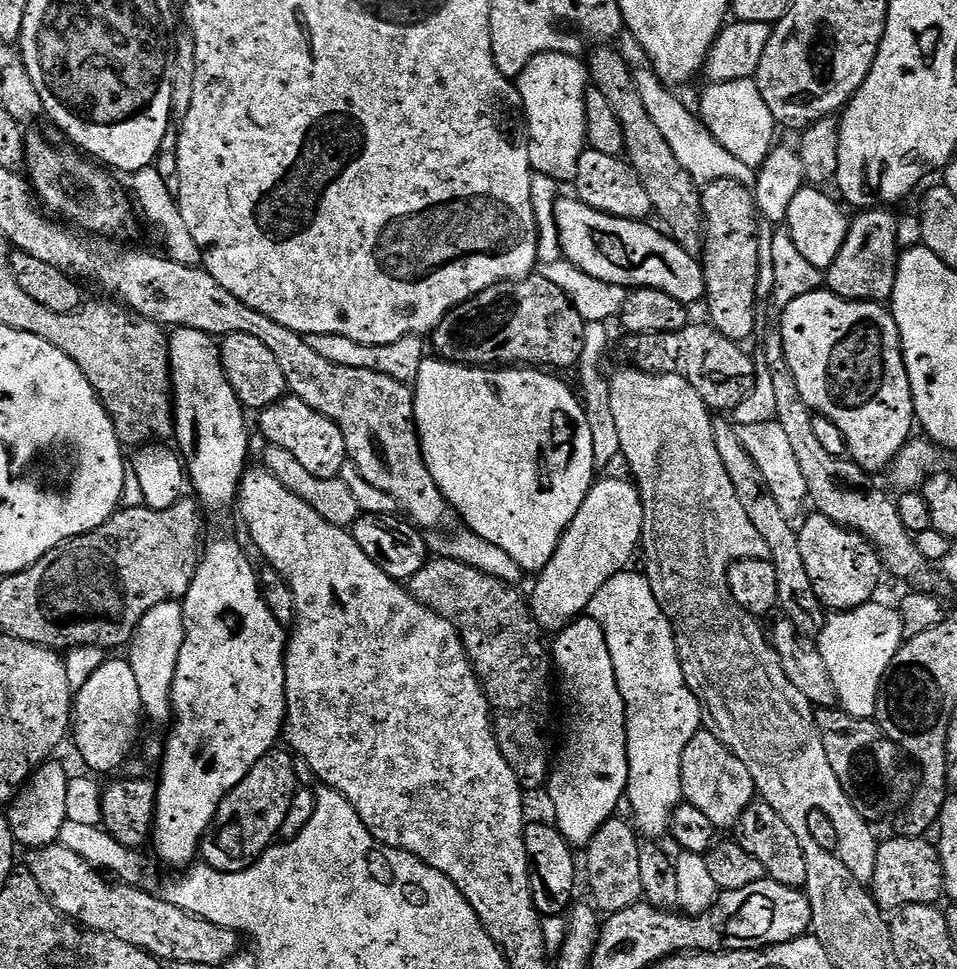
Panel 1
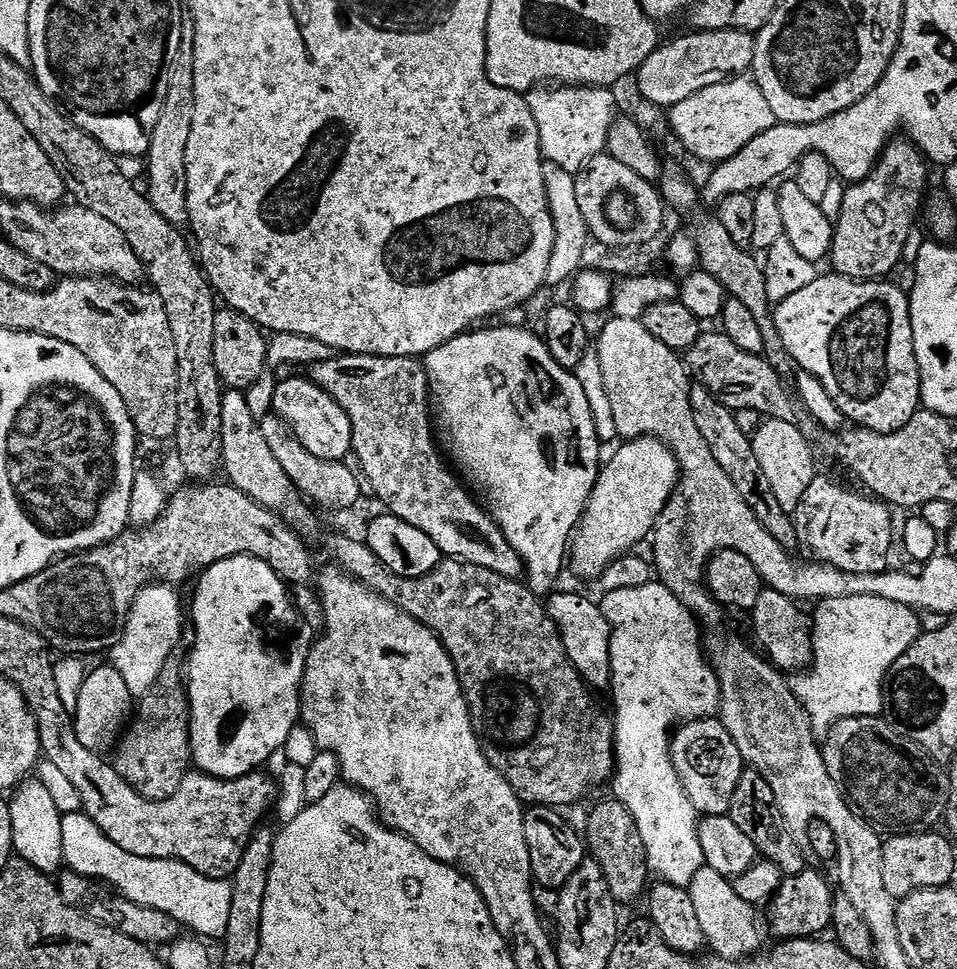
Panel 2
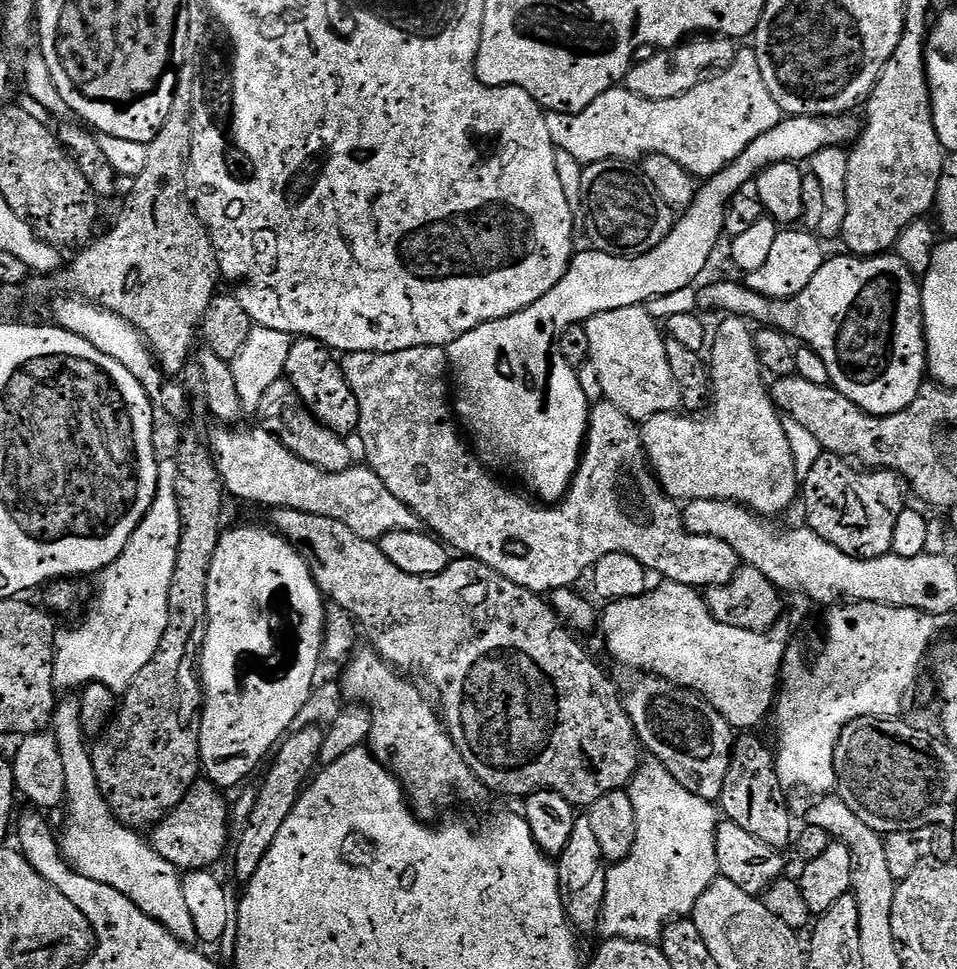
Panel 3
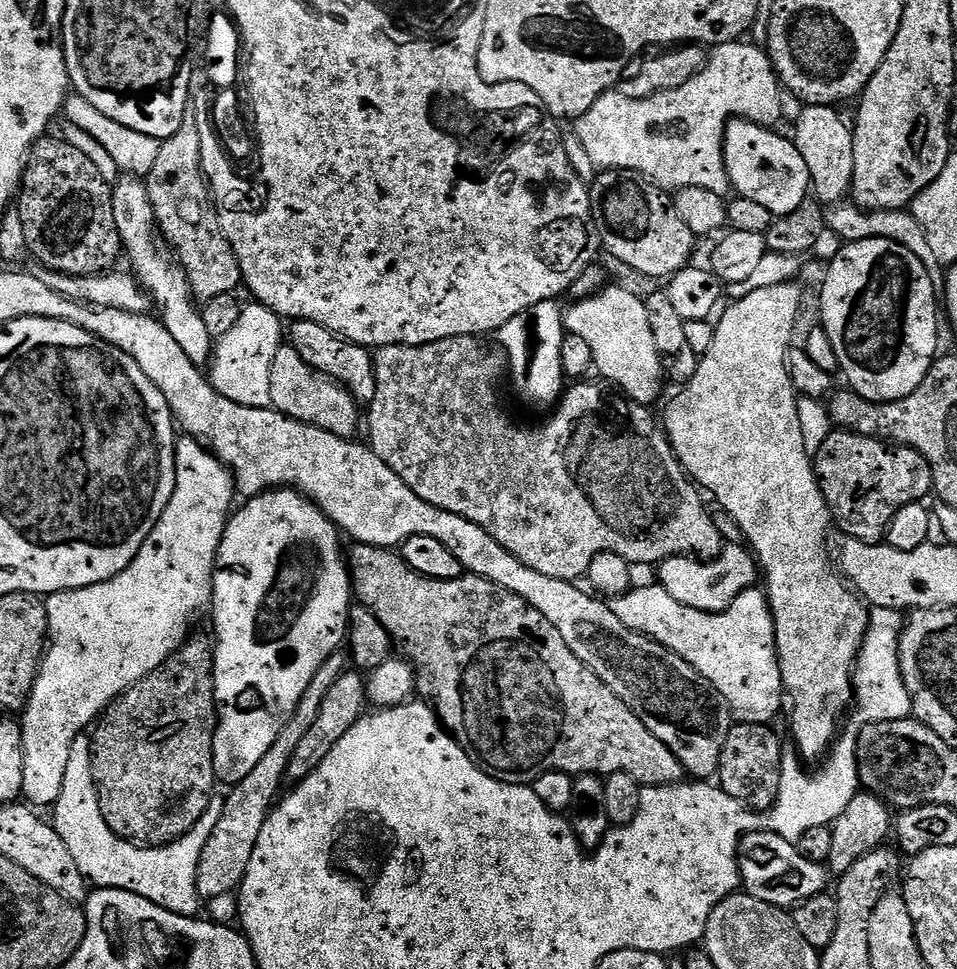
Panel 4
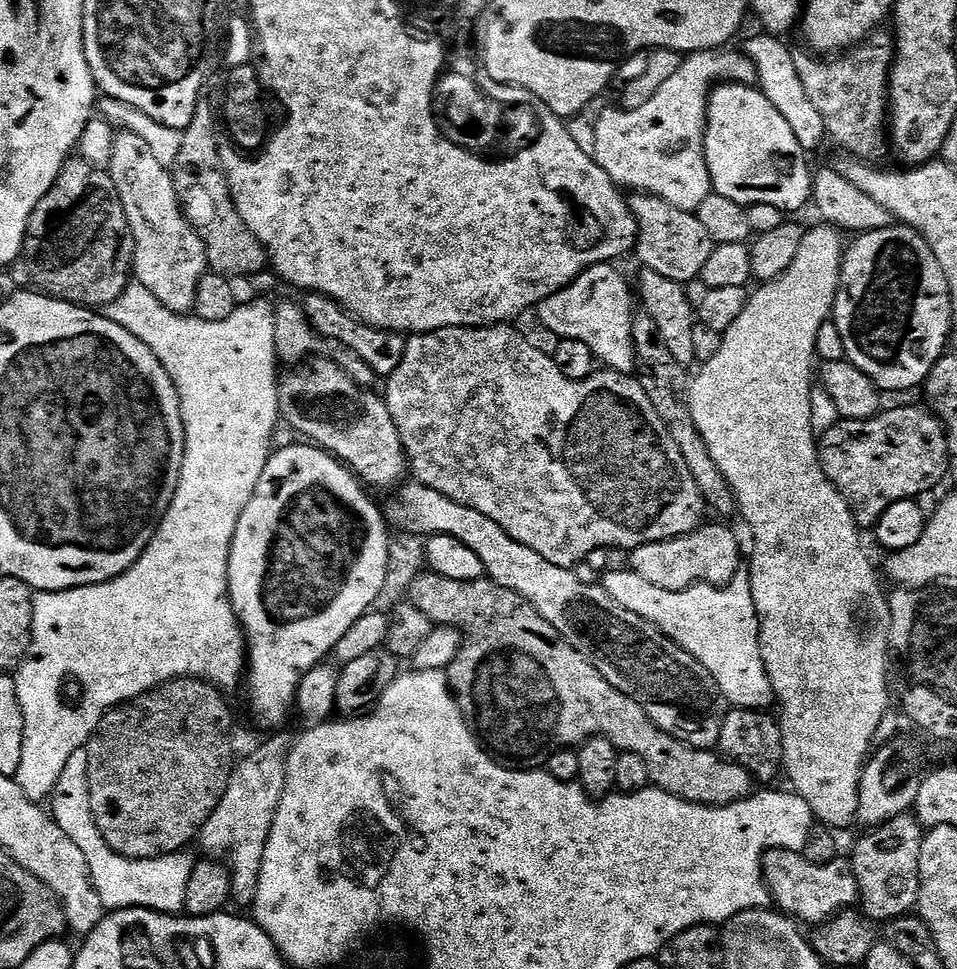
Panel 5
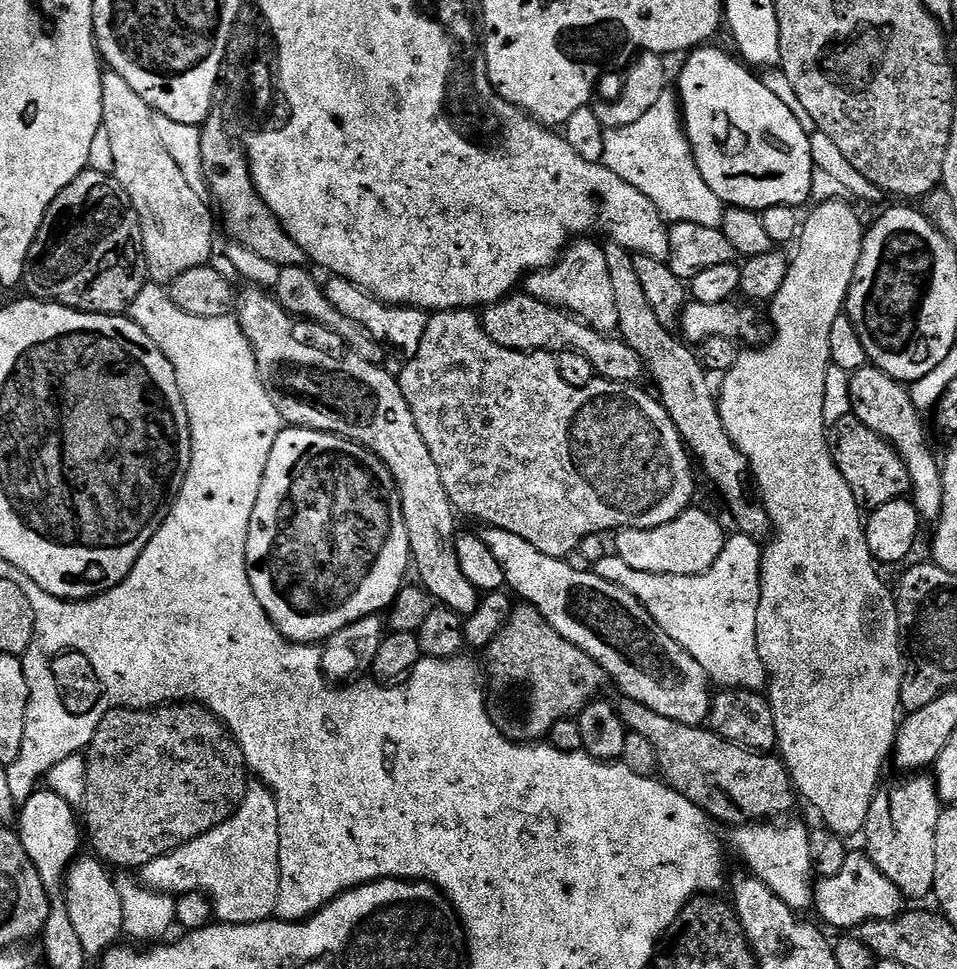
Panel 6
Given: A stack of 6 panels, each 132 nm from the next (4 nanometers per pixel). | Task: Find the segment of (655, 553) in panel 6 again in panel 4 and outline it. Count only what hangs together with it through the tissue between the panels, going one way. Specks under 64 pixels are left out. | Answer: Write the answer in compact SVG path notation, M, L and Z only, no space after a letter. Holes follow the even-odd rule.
M740 542L725 543L723 550L714 560L701 562L695 556L671 556L668 560L660 561L658 571L660 571L658 584L665 588L666 594L670 594L670 598L674 598L674 602L693 607L694 610L713 613L726 611L740 594L753 587L757 583L755 580L758 580L756 557Z

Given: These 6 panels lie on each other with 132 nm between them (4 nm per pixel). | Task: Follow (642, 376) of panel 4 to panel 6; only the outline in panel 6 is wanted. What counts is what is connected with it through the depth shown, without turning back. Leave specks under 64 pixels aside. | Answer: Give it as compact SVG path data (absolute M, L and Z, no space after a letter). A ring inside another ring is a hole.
M577 238L564 249L559 260L550 268L529 272L522 288L535 300L552 304L572 313L576 319L594 330L609 334L617 331L618 309L614 306L614 289L610 282L610 270L606 266L603 247L592 238Z

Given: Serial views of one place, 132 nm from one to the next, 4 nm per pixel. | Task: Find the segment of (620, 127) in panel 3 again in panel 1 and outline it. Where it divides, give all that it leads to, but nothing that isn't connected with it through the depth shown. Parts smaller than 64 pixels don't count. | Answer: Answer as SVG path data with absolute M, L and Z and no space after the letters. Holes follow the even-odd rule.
M572 58L568 69L557 80L519 81L520 104L528 115L528 136L536 144L527 145L533 172L541 172L559 182L575 181L578 158L586 150L587 106L585 96L590 89L590 77L585 61ZM755 79L709 83L707 87L700 96L699 119L703 120L710 135L722 146L726 146L730 154L734 154L734 158L746 162L746 166L759 169L774 147L772 139L776 136L778 120L762 98Z

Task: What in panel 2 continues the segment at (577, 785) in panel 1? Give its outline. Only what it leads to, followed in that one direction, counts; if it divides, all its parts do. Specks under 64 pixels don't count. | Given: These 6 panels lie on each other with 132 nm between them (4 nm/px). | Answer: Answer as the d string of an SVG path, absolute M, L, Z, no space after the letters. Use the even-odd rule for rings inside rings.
M557 590L547 597L546 607L548 617L556 623L556 628L560 631L560 637L562 638L562 646L566 646L566 654L570 658L570 662L574 662L578 674L587 682L589 688L593 690L599 690L599 688L607 689L612 683L611 628L603 616L601 605L596 600L595 602L592 601L588 596L579 596L576 592Z

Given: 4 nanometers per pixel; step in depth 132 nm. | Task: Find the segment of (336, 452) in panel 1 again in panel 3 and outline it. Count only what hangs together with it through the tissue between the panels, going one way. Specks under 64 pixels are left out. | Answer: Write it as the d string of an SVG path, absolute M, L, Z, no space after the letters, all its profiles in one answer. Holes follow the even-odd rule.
M293 339L290 358L286 358L284 376L292 383L298 398L302 398L302 402L312 411L314 418L332 432L346 437L359 429L358 398L354 396L350 382L346 382L344 371L340 369L340 360L334 355L332 349L317 340Z

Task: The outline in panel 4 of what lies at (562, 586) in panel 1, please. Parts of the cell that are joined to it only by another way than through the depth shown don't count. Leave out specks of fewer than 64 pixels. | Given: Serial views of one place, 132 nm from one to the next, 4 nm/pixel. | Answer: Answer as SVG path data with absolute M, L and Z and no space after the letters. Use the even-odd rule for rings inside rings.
M793 282L782 286L766 286L766 290L754 290L754 294L746 294L746 298L731 301L727 305L729 308L726 309L727 307L725 307L719 313L719 316L721 315L720 320L718 316L715 321L714 342L711 344L710 350L706 350L706 354L700 357L700 365L694 374L694 378L690 378L690 382L683 385L677 391L680 393L669 402L668 409L664 412L664 420L662 416L662 427L684 471L709 497L712 495L724 507L721 508L723 515L729 516L738 525L741 537L756 557L756 563L762 573L762 580L768 583L766 593L773 614L774 630L776 631L781 682L784 684L787 703L792 703L793 741L791 740L791 743L805 761L811 762L811 760L823 761L827 757L830 747L837 739L836 730L840 726L839 722L844 716L843 712L846 705L848 707L851 705L854 694L854 669L856 659L860 657L860 647L864 644L870 608L834 567L834 560L830 555L828 532L828 527L831 529L834 524L832 511L828 508L826 498L822 494L820 481L816 479L813 457L809 456L806 446L802 442L802 428L798 423L798 393L790 382L790 374L786 366L786 354L794 344L792 335L796 332L796 319L799 318L800 307L804 304L804 292L798 285L799 283Z

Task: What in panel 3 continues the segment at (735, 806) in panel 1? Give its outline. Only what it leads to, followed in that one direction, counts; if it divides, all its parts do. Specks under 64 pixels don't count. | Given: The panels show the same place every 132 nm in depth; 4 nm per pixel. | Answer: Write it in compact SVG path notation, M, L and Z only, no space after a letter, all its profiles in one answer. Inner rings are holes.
M632 674L632 677L622 684L622 692L624 708L636 727L636 735L640 737L641 745L656 755L655 763L670 770L677 782L686 786L686 790L690 790L690 794L698 794L698 798L703 800L719 801L732 761L734 729L728 724L728 720L699 692L694 692L691 688L682 688L670 680L662 680L659 676Z

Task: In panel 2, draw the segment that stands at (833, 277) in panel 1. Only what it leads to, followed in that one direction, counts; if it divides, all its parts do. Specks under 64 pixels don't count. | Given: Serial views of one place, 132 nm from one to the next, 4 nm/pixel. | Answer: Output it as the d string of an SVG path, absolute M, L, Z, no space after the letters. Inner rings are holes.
M896 138L885 148L880 161L872 167L872 172L864 180L849 183L842 201L841 217L832 230L831 271L837 276L851 280L883 280L891 277L896 267L901 267L906 250L906 238L918 224L918 217L924 207L928 186L929 165L923 152L907 138Z

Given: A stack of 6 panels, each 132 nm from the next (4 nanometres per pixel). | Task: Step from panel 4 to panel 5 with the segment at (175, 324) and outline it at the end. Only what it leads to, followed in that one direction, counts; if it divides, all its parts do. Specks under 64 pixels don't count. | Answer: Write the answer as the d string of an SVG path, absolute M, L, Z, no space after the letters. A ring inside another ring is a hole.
M120 132L114 142L112 161L107 171L120 195L132 237L136 243L136 255L132 258L135 279L166 310L188 314L195 309L198 284L207 276L208 245L184 215L180 199L172 181L172 173L133 132Z

